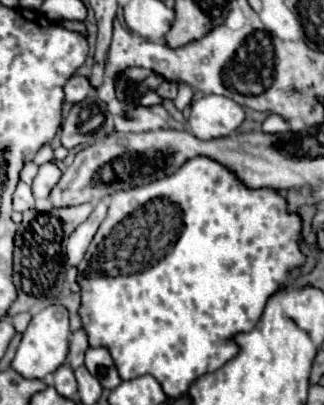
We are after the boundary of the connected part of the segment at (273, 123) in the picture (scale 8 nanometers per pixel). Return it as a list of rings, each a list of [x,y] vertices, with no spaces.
[[[270,114],[264,122],[262,122],[262,130],[264,132],[286,132],[288,130],[288,122],[276,114]]]

